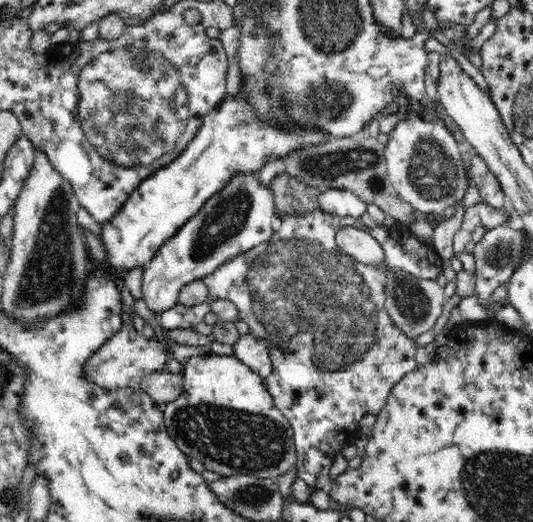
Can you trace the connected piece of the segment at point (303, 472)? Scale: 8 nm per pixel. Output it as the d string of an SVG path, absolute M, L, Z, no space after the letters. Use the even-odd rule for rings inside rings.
M319 208L310 211L310 213L306 213L306 215L295 215L295 213L286 215L282 218L280 229L273 233L273 237L269 241L260 243L260 245L253 247L250 251L246 251L246 253L240 253L240 255L232 257L232 259L226 261L226 263L222 263L214 273L202 279L208 288L210 299L220 298L234 302L239 311L239 319L245 321L249 325L249 334L268 346L269 358L271 359L273 370L269 376L265 377L265 386L273 397L273 402L276 404L276 407L284 414L284 417L293 427L293 441L295 444L295 451L297 452L295 468L298 470L298 478L304 480L311 489L328 490L332 482L330 478L332 464L336 457L341 455L341 450L346 443L351 443L354 438L358 436L362 417L367 413L377 416L382 407L384 407L385 401L393 385L397 384L405 373L414 371L417 366L414 360L416 351L418 351L419 348L418 344L416 344L416 340L410 339L410 337L406 336L400 328L396 327L392 318L388 316L388 312L384 310L386 299L386 272L384 272L384 268L382 267L391 267L391 269L394 269L394 273L398 273L400 270L407 271L420 279L435 280L437 275L440 272L442 273L441 263L432 243L420 242L407 227L402 230L399 229L399 227L385 227L384 225L375 228L367 228L362 223L361 218L353 218L350 216L340 217L323 212ZM346 226L355 227L356 229L370 233L370 236L383 247L385 256L381 266L374 267L358 262L355 257L352 257L336 245L335 235L342 227Z

